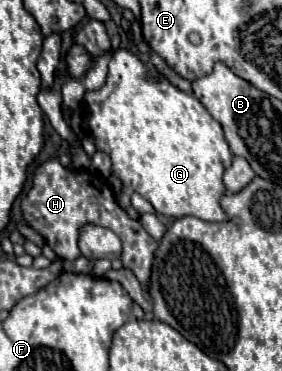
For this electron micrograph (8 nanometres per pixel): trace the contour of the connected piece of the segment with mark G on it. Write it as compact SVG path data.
M118 48L108 64L106 84L100 90L88 90L84 102L88 106L88 128L96 150L110 156L112 176L120 178L124 188L138 192L158 214L168 218L196 216L206 222L224 220L224 210L220 208L220 196L226 192L222 172L224 166L232 162L232 152L224 140L222 126L194 94L178 90L164 74L160 74L150 62L142 62L132 50Z

